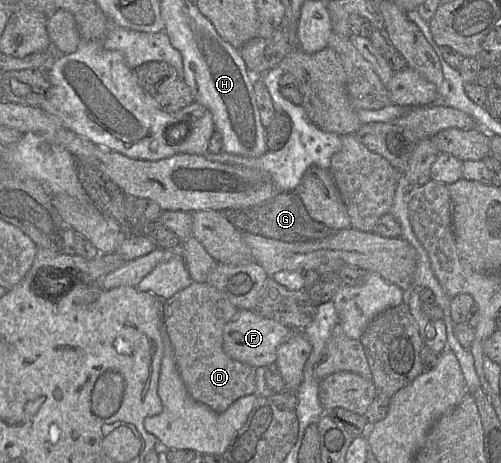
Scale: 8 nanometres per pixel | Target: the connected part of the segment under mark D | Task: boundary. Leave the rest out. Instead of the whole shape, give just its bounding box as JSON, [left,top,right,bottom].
[163,282,256,413]

